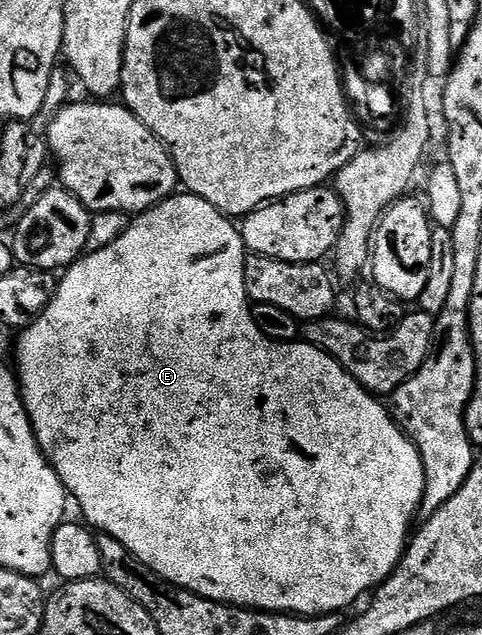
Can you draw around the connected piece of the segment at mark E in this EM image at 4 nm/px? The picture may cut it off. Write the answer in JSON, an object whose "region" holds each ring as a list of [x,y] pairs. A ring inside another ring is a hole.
{"region":[[[173,194],[161,204],[156,204],[148,211],[139,213],[129,223],[127,230],[114,242],[110,242],[110,246],[97,252],[88,252],[76,263],[69,264],[63,275],[59,277],[50,306],[46,306],[44,313],[19,333],[20,341],[16,344],[16,360],[20,363],[18,379],[36,441],[42,454],[52,464],[60,481],[64,483],[64,489],[68,491],[75,507],[76,504],[80,507],[81,514],[85,516],[83,519],[97,533],[105,532],[112,542],[126,546],[126,550],[130,550],[130,554],[134,554],[138,562],[146,562],[146,566],[150,566],[154,574],[162,574],[166,582],[174,582],[174,586],[182,586],[202,598],[210,598],[223,604],[234,604],[238,608],[255,608],[257,612],[287,612],[294,616],[326,616],[343,613],[343,608],[350,607],[363,592],[368,594],[379,588],[381,582],[399,566],[401,558],[404,557],[404,549],[410,543],[410,533],[414,528],[412,519],[414,521],[417,519],[420,503],[424,501],[424,488],[427,486],[423,459],[415,442],[392,419],[391,411],[385,405],[383,408],[380,405],[383,403],[373,393],[367,392],[333,356],[307,342],[280,344],[277,340],[268,340],[266,334],[258,330],[256,320],[252,317],[252,304],[246,294],[246,274],[244,273],[246,249],[239,227],[223,212],[210,206],[210,202],[191,194],[180,195]]]}

